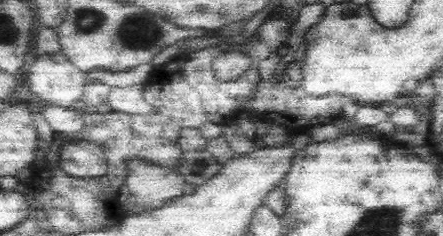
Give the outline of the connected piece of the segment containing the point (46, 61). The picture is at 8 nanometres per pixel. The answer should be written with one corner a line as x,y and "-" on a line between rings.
61,52
37,59
31,65
29,89
45,106
71,107
82,99
87,77

